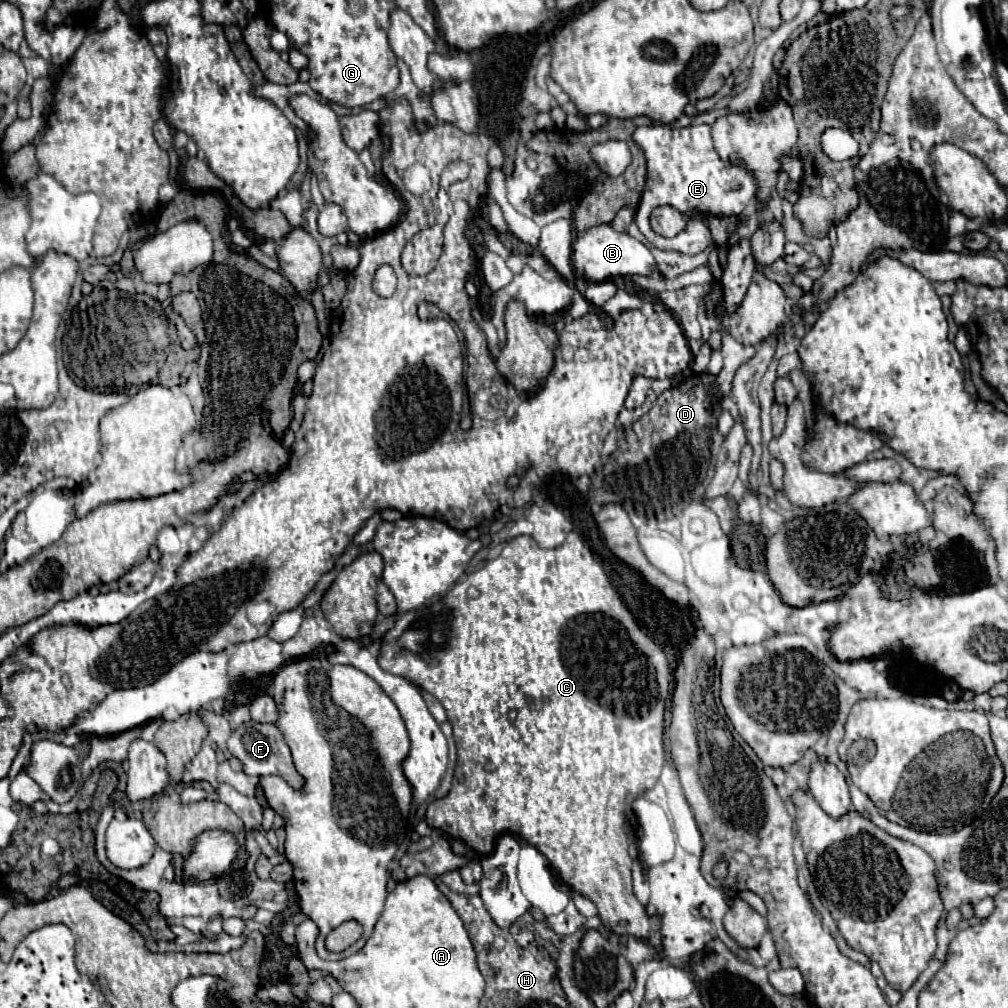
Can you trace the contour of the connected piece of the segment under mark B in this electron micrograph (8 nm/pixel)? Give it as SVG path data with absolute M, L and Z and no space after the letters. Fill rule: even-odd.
M602 223L578 233L572 245L572 263L576 275L586 281L604 281L616 275L652 275L656 271L656 261L650 249L626 231L618 233L612 223Z

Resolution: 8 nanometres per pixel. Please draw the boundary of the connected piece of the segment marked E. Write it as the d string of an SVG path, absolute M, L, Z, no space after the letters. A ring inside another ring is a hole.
M650 125L638 127L632 135L632 141L642 147L646 157L646 185L642 191L640 205L636 209L636 225L642 235L662 251L680 251L694 255L712 245L712 235L700 213L718 213L718 217L740 215L746 203L752 199L758 179L750 169L738 163L726 163L718 157L718 151L712 145L710 125L692 125L692 127L670 127L670 125ZM672 205L680 213L696 213L688 219L682 233L672 239L656 235L650 227L650 213L654 207Z

